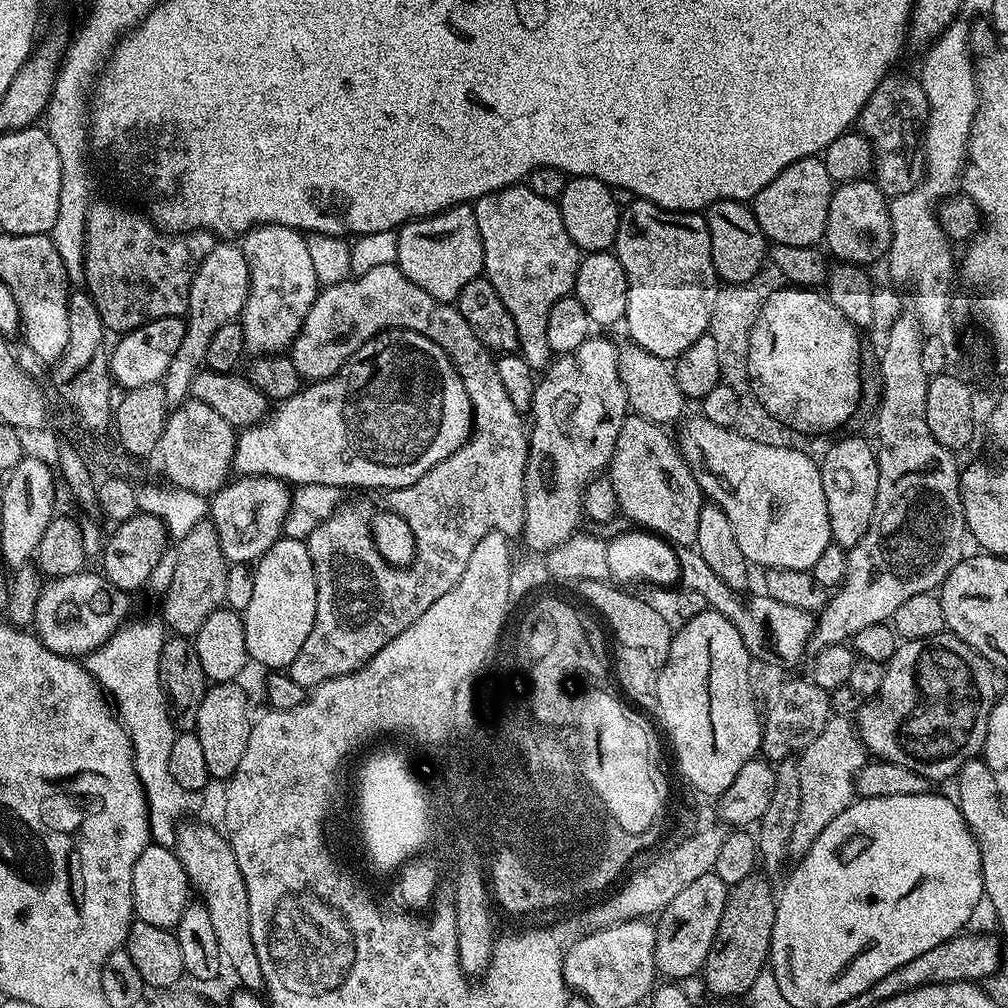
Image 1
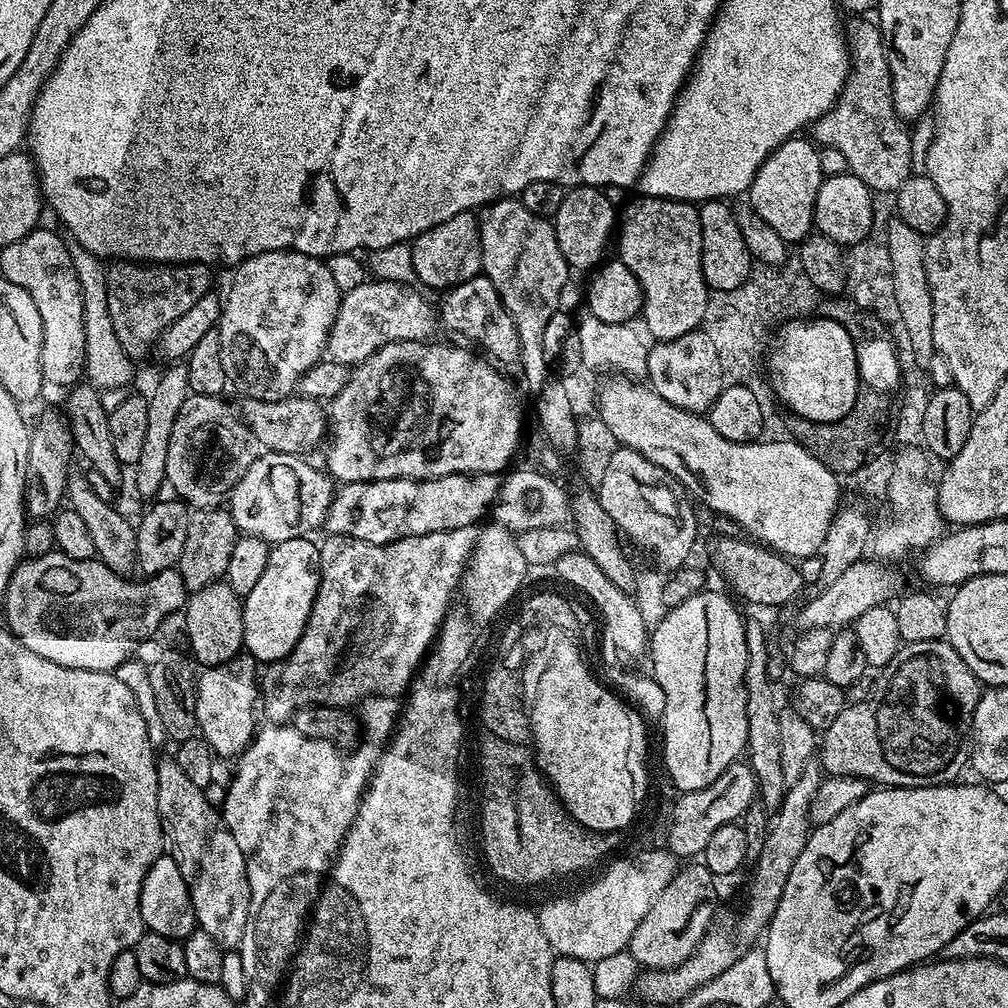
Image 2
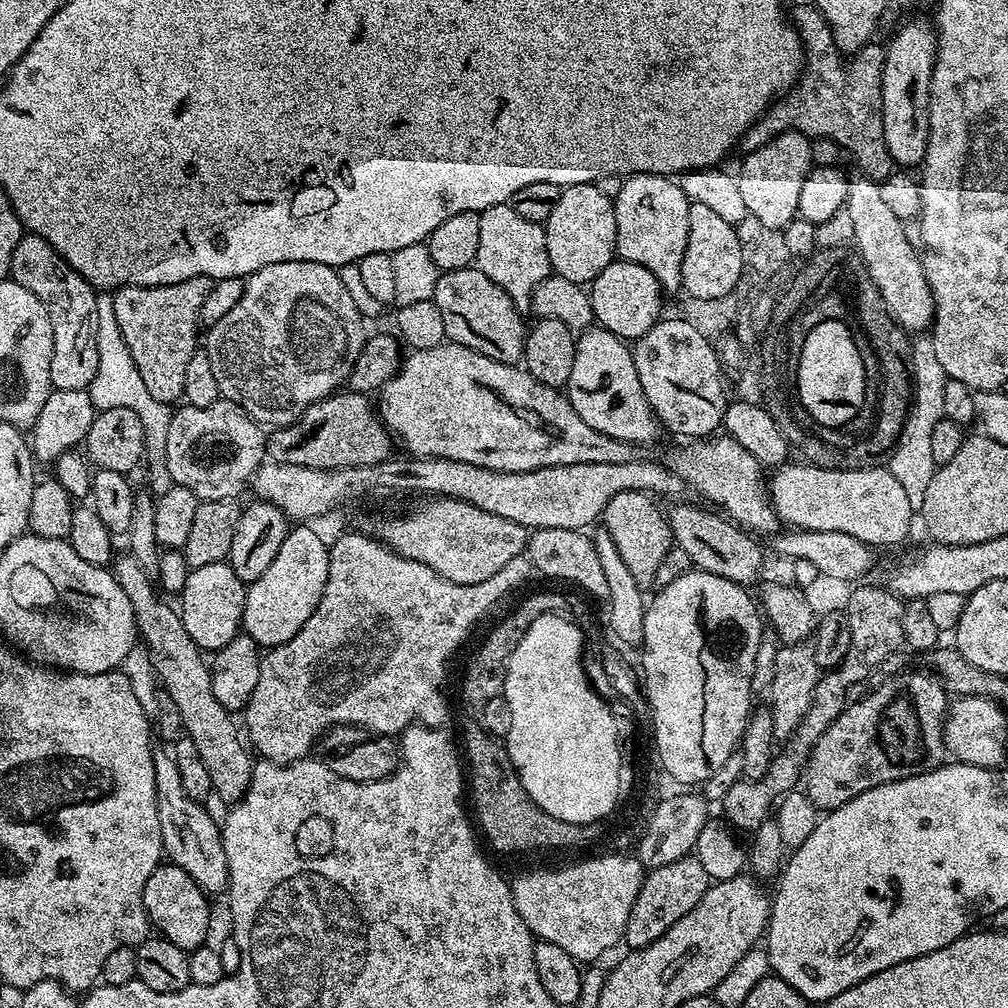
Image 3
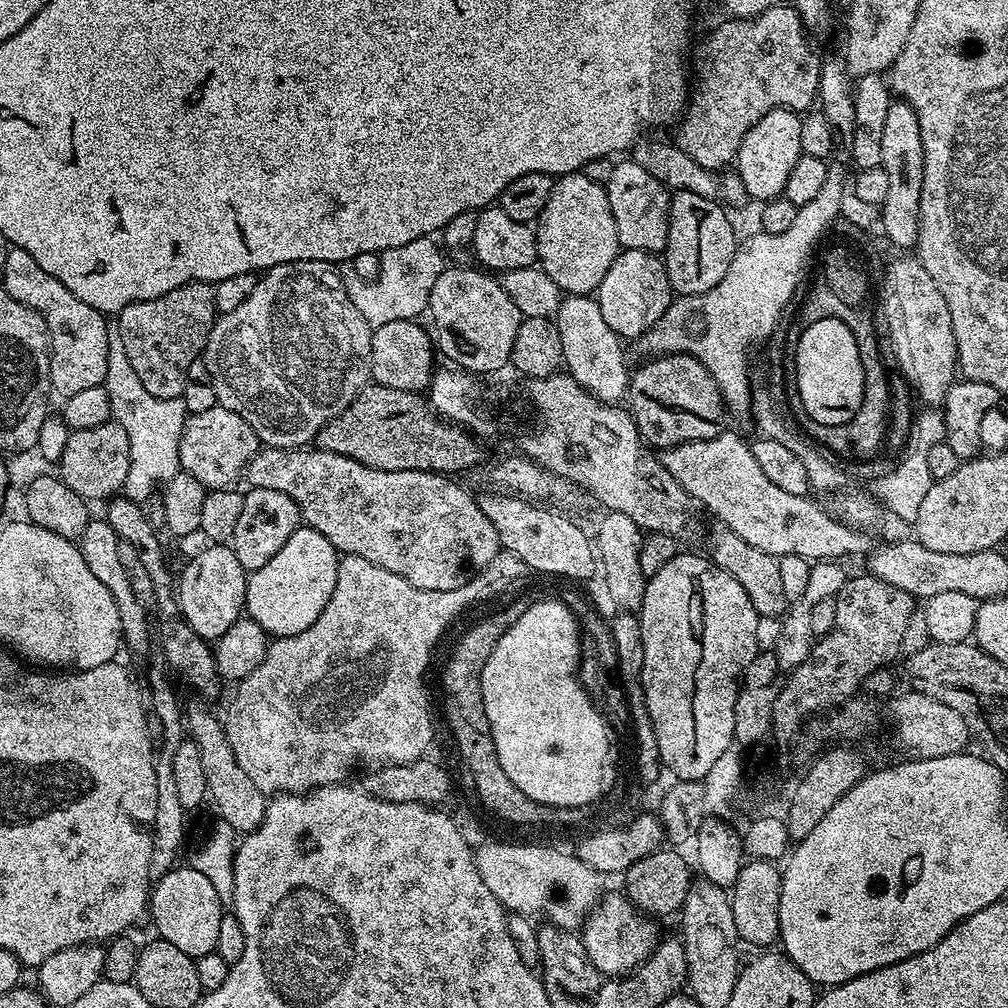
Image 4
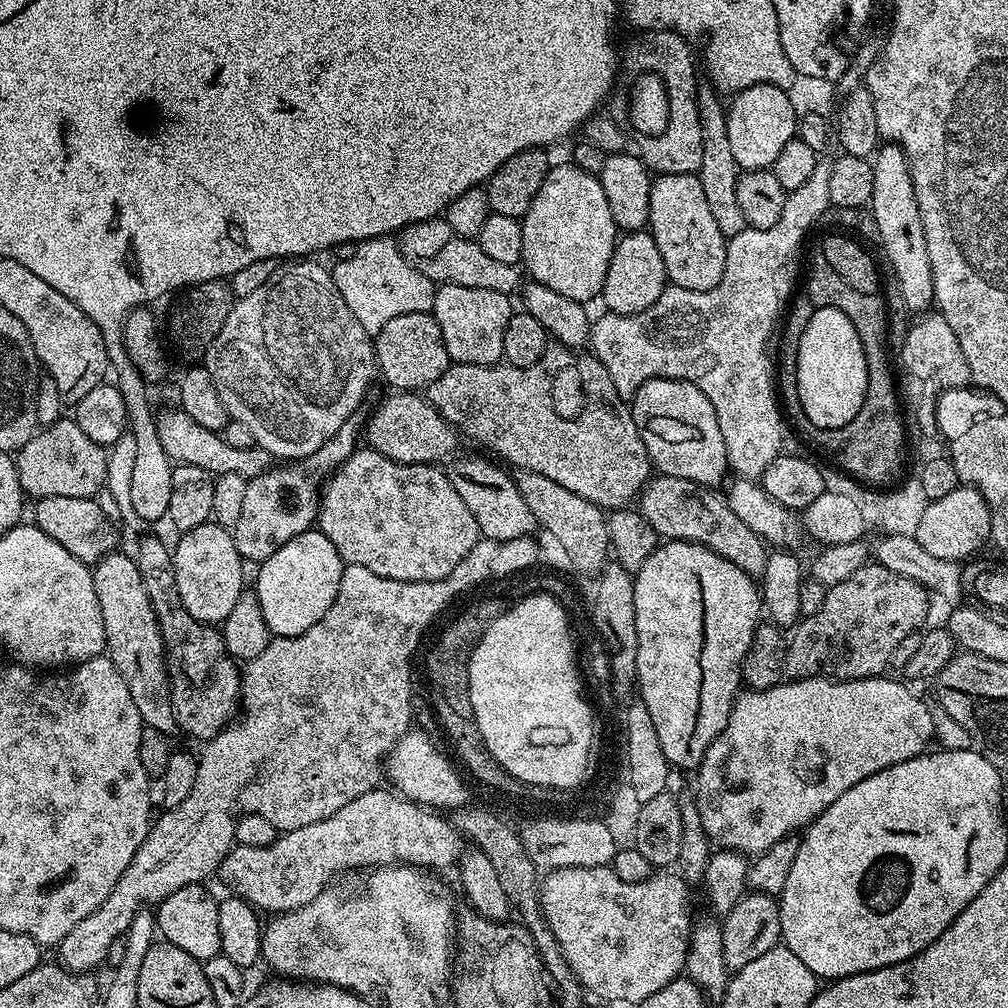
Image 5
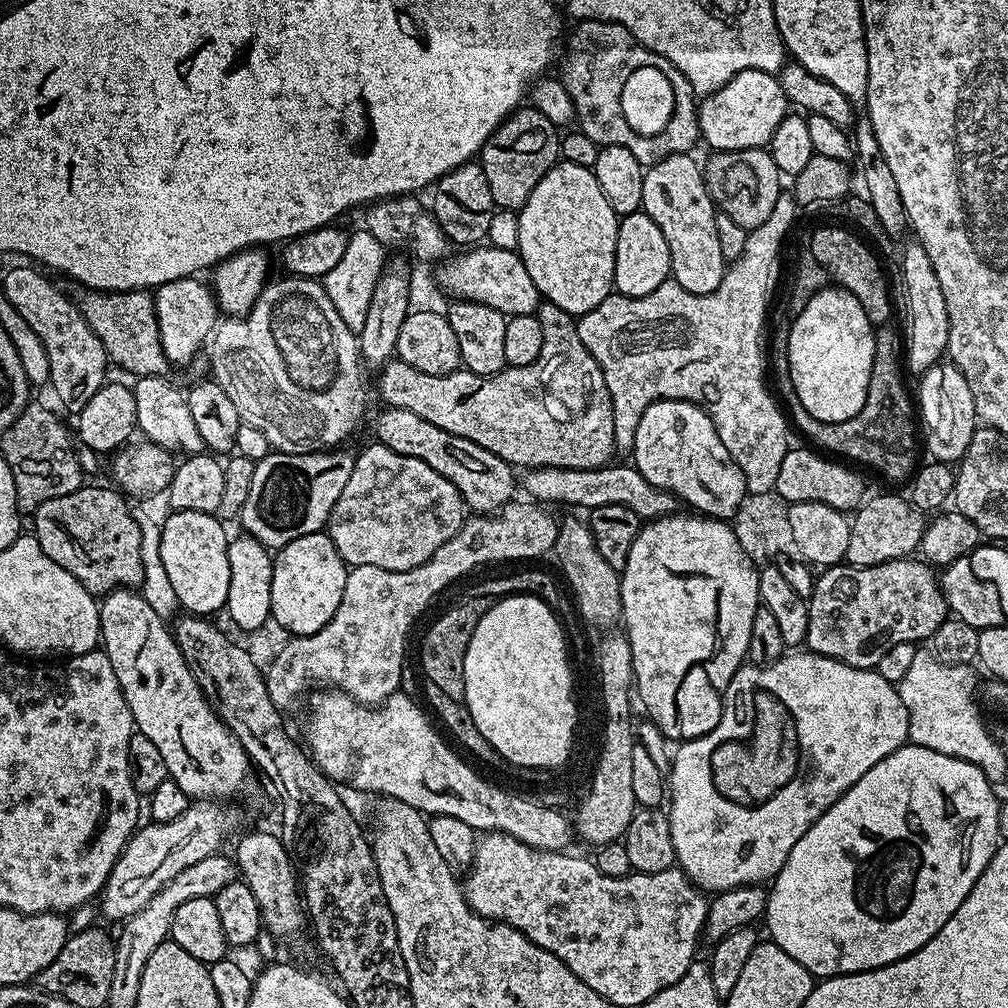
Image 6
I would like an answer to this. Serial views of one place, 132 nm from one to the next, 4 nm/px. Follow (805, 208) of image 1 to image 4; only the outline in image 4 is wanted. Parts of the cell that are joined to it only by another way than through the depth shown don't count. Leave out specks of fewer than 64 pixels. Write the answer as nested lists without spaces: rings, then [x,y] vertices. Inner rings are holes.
[[[788,106],[770,110],[750,128],[741,139],[741,146],[734,161],[734,170],[742,178],[749,197],[753,201],[767,202],[784,195],[786,180],[794,170],[794,162],[802,154],[800,116],[792,113]]]

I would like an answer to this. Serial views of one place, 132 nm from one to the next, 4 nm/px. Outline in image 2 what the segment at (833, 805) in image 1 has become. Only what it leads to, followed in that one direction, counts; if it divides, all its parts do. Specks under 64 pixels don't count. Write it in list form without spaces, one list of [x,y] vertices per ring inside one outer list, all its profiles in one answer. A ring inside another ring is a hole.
[[[815,759],[806,762],[806,770],[802,770],[802,778],[788,785],[784,801],[775,809],[774,819],[768,829],[768,837],[758,862],[750,868],[752,881],[748,884],[748,897],[744,900],[744,913],[733,924],[713,923],[707,934],[698,942],[694,954],[686,958],[677,968],[663,970],[644,970],[639,973],[634,983],[637,992],[648,1004],[668,1004],[671,1000],[681,1002],[691,991],[697,990],[706,982],[710,982],[718,974],[722,974],[739,959],[741,955],[757,943],[765,935],[768,923],[772,921],[774,910],[778,910],[778,902],[782,898],[782,890],[786,886],[786,878],[790,878],[790,870],[794,870],[794,862],[798,862],[798,854],[808,841],[810,821],[808,807],[812,804],[817,790],[820,788],[822,769]]]

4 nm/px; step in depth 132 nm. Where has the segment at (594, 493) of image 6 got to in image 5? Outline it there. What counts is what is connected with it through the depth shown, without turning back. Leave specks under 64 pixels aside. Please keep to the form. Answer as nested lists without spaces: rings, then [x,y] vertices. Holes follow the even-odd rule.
[[[656,474],[640,490],[638,511],[644,515],[646,522],[650,522],[650,526],[654,526],[657,537],[665,541],[685,540],[691,544],[701,544],[726,558],[726,562],[734,562],[734,566],[748,576],[760,577],[762,570],[766,570],[769,554],[765,541],[754,534],[754,530],[750,530],[750,526],[746,526],[734,510],[730,510],[727,499],[716,492],[719,491],[707,484]]]

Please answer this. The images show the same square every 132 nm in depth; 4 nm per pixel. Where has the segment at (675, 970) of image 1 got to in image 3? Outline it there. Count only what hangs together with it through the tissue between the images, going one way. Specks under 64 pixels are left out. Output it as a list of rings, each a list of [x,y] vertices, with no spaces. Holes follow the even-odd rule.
[[[695,854],[678,858],[678,862],[670,862],[666,866],[651,869],[645,875],[642,886],[638,890],[638,898],[634,898],[634,906],[630,910],[630,918],[626,922],[623,943],[635,950],[650,946],[650,942],[658,942],[678,918],[686,918],[694,906],[706,894],[710,879],[702,862]]]

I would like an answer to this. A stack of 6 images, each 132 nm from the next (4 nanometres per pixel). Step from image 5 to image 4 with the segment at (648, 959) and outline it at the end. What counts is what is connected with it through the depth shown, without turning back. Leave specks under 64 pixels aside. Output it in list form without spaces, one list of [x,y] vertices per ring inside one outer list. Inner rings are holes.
[[[605,895],[582,925],[586,953],[604,978],[627,976],[652,953],[654,942],[659,941],[662,936],[658,929],[648,929],[649,921],[641,915],[627,895],[619,895]]]

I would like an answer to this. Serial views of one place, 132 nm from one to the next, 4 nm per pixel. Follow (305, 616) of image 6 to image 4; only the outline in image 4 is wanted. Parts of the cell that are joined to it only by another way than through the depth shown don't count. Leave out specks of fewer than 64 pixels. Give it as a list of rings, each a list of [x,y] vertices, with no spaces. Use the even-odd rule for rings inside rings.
[[[301,526],[286,538],[286,546],[266,562],[258,571],[251,573],[246,586],[244,607],[247,615],[269,637],[297,636],[306,630],[306,626],[314,626],[318,614],[326,610],[326,602],[330,602],[330,594],[334,594],[334,586],[338,582],[338,566],[340,556],[336,548],[318,530]]]

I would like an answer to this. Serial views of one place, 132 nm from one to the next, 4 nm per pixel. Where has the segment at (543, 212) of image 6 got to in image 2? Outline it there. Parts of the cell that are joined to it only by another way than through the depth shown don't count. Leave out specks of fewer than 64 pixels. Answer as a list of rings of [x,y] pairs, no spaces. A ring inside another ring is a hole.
[[[576,186],[565,191],[562,206],[554,218],[558,247],[562,249],[562,258],[566,258],[569,269],[595,269],[605,263],[609,255],[608,243],[613,243],[614,233],[618,228],[618,209],[606,202],[603,191],[598,188]],[[605,255],[605,256],[604,256]]]

